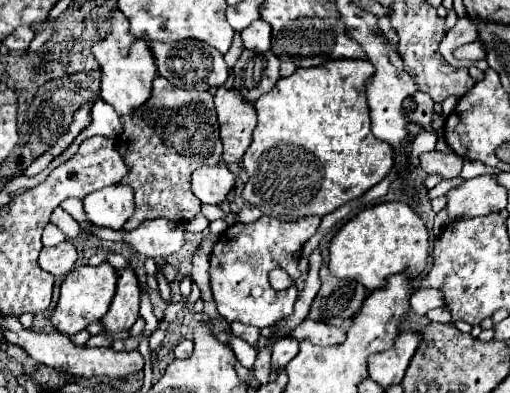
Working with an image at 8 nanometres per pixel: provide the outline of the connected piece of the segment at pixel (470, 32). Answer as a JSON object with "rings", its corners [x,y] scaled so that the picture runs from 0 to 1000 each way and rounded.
{"rings":[[[908,41],[896,51],[896,66],[888,76],[876,81],[876,92],[869,97],[865,107],[865,137],[876,148],[876,160],[894,173],[922,173],[931,168],[945,181],[953,181],[959,173],[959,165],[951,153],[941,153],[935,158],[927,155],[900,155],[888,148],[884,127],[892,127],[892,117],[904,117],[904,112],[916,112],[924,102],[935,97],[935,56],[924,51],[920,41]]]}

